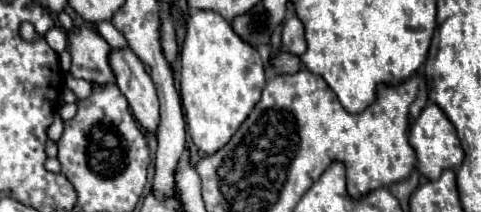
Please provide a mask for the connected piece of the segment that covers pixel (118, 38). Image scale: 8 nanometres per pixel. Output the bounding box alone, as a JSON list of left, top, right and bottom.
[97,22,129,50]

